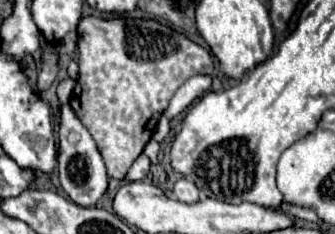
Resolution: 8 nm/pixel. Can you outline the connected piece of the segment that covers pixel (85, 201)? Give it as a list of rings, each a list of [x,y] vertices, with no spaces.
[[[69,104],[61,106],[57,161],[59,182],[61,182],[63,190],[67,192],[67,196],[79,206],[95,206],[99,202],[99,198],[105,194],[109,178],[105,172],[103,158],[95,146],[95,140],[91,138],[91,134],[81,124],[81,120],[77,118],[77,114],[73,112],[73,108]]]

